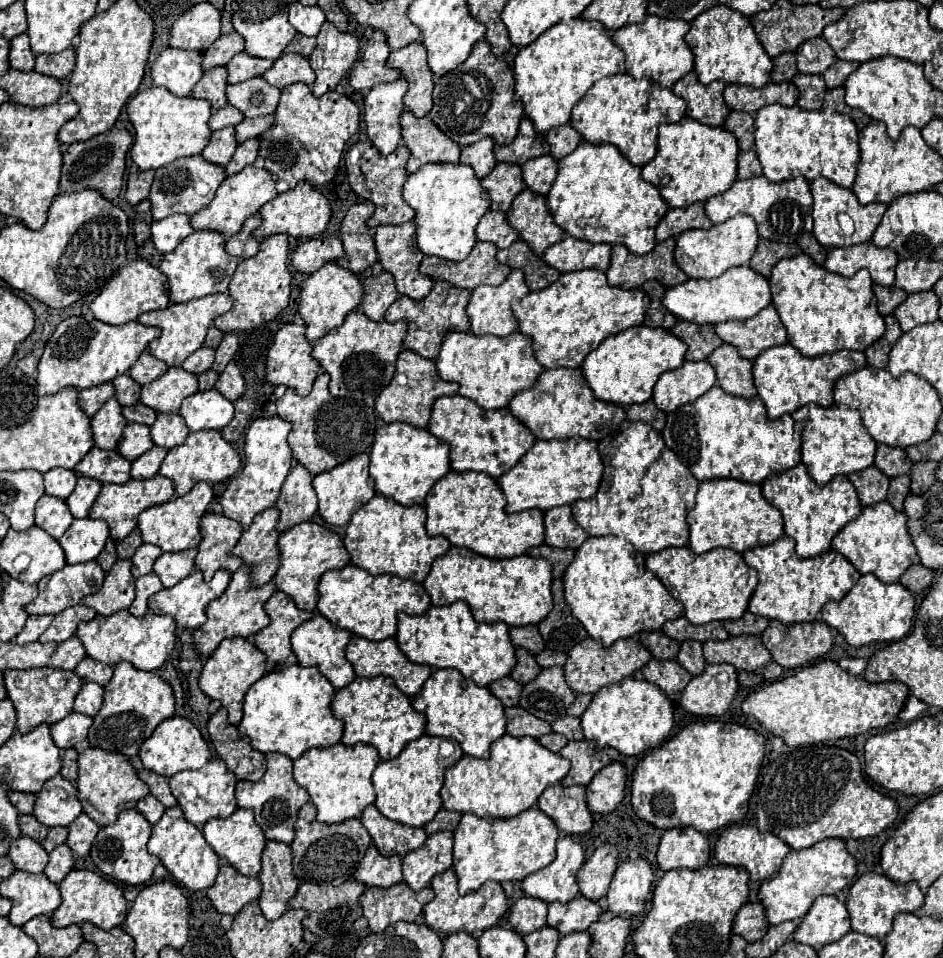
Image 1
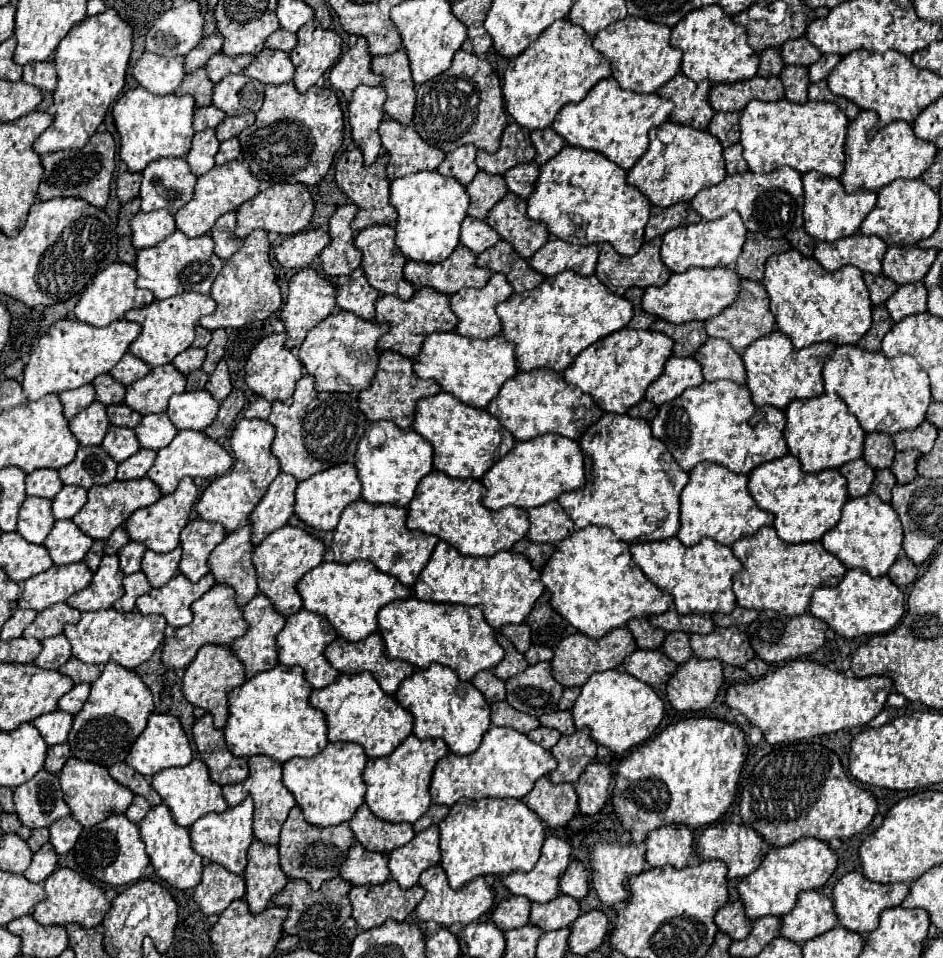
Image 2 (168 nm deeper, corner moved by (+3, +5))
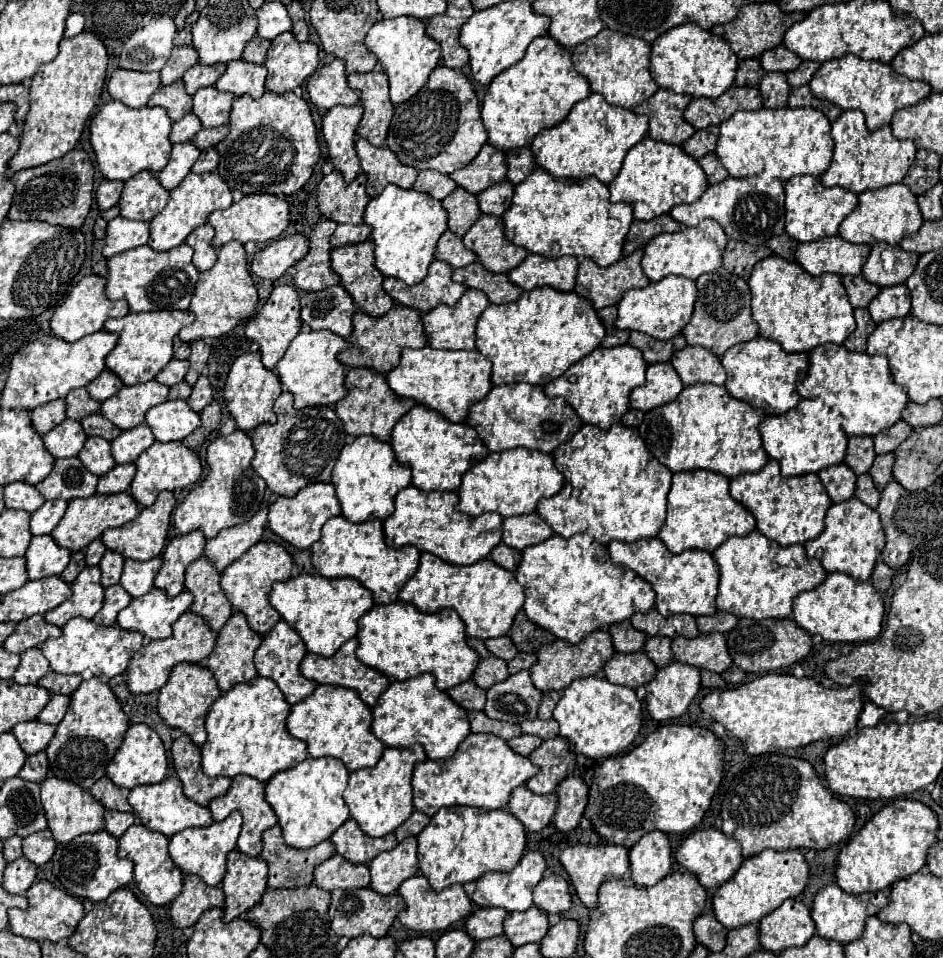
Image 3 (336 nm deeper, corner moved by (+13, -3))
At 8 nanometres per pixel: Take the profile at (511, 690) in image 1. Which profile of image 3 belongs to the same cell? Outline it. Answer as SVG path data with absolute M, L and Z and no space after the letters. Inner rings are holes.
M467 680L451 690L447 690L447 694L459 704L463 706L465 710L483 710L485 708L485 702L487 702L487 696L485 696L485 690L479 688L477 684L473 684L473 680Z

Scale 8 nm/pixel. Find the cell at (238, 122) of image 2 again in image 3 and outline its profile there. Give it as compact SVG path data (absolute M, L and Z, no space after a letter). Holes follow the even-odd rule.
M225 124L225 126L215 126L215 128L201 128L191 142L193 142L199 150L205 150L205 148L213 148L213 146L219 144L221 140L225 140L227 134L229 134L227 124Z

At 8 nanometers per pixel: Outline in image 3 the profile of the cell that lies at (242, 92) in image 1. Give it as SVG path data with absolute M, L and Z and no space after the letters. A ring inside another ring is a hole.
M215 86L201 88L193 96L193 114L199 116L199 120L205 128L229 124L231 106L233 106L235 98L237 96L233 96L229 92L221 92Z

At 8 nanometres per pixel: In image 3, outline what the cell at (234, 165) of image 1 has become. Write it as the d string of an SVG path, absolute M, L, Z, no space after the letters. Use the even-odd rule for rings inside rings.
M207 148L201 152L199 160L193 164L193 172L195 174L205 174L205 172L213 172L219 164L219 154L217 148Z

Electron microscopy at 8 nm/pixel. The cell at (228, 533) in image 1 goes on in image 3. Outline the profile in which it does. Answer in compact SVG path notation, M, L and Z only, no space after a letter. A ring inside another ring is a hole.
M197 530L175 536L163 552L163 566L155 576L155 586L167 590L169 596L181 594L181 590L185 588L181 576L185 574L185 568L203 554L205 544L207 538L203 536L203 532Z

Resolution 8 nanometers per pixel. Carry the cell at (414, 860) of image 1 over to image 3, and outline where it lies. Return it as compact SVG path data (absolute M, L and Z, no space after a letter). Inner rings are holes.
M409 836L393 850L381 852L369 862L371 888L379 894L393 894L407 878L419 872L417 838Z

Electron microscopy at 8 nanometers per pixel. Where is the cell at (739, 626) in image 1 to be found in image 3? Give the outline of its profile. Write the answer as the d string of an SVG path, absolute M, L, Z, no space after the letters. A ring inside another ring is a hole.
M715 612L713 616L699 616L697 618L699 632L703 632L703 634L709 634L709 632L727 634L731 628L735 628L737 622L739 622L739 618L733 614L727 614L727 612Z

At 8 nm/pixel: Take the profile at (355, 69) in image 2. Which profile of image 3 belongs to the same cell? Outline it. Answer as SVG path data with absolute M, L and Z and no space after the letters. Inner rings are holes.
M335 58L331 64L321 66L309 80L307 92L313 104L319 108L333 108L337 104L357 104L361 100L361 92L349 88L345 60Z

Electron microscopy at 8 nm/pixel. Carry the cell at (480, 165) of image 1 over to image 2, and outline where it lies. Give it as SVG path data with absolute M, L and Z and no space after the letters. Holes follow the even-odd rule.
M471 144L461 146L445 156L445 160L439 164L437 172L443 176L453 176L455 180L459 180L465 186L479 172L479 168L475 166L475 154L477 154L477 150Z

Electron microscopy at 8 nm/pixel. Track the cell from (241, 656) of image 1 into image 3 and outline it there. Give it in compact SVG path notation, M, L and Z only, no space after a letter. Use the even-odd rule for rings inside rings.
M181 662L173 668L169 682L159 690L159 704L157 704L157 712L161 714L161 718L173 726L173 728L181 728L183 732L187 732L191 736L191 740L195 744L205 744L207 740L207 730L205 730L205 718L209 708L213 706L213 702L221 696L221 690L217 688L217 680L213 676L213 672L207 666L201 664L189 664L189 662Z

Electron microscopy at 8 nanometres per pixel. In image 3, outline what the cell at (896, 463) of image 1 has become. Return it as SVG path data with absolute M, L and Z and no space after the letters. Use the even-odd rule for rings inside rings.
M851 436L849 438L845 464L849 464L849 468L853 468L853 472L867 474L875 462L875 456L877 454L873 452L873 438L869 438L869 436Z

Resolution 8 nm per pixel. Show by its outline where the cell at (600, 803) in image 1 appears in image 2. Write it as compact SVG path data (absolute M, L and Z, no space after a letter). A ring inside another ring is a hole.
M593 762L585 768L581 778L575 782L575 790L579 796L579 812L581 814L597 814L607 796L609 796L609 784L611 784L611 768L601 762Z

